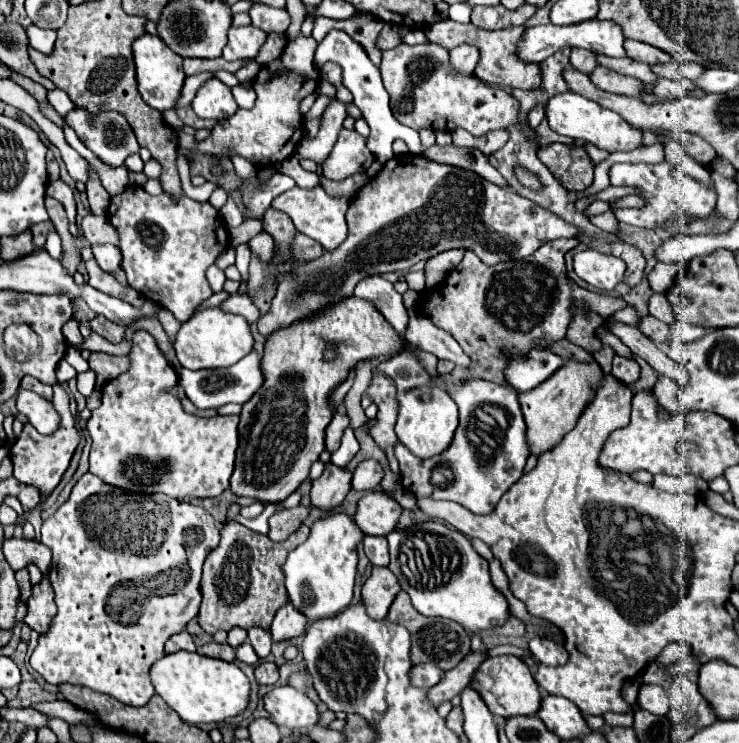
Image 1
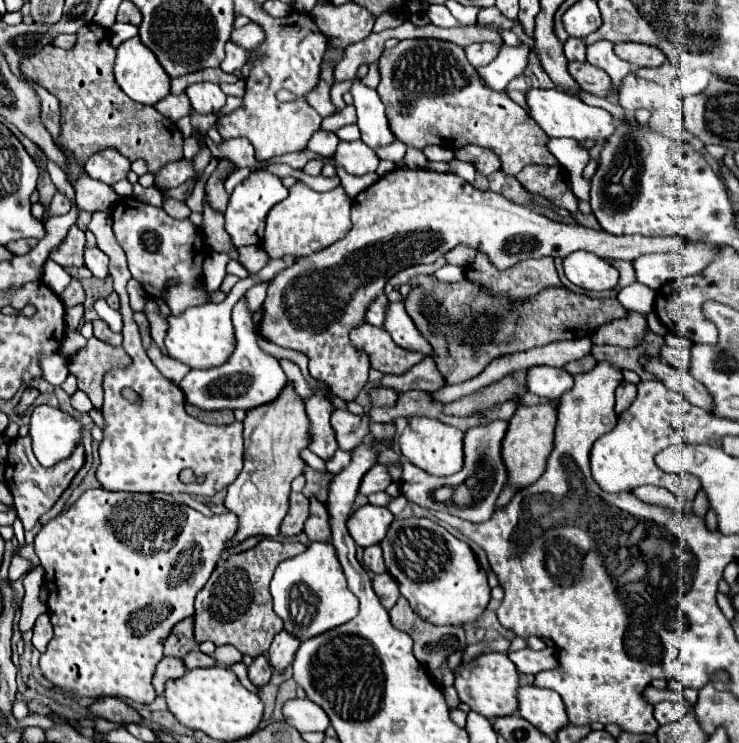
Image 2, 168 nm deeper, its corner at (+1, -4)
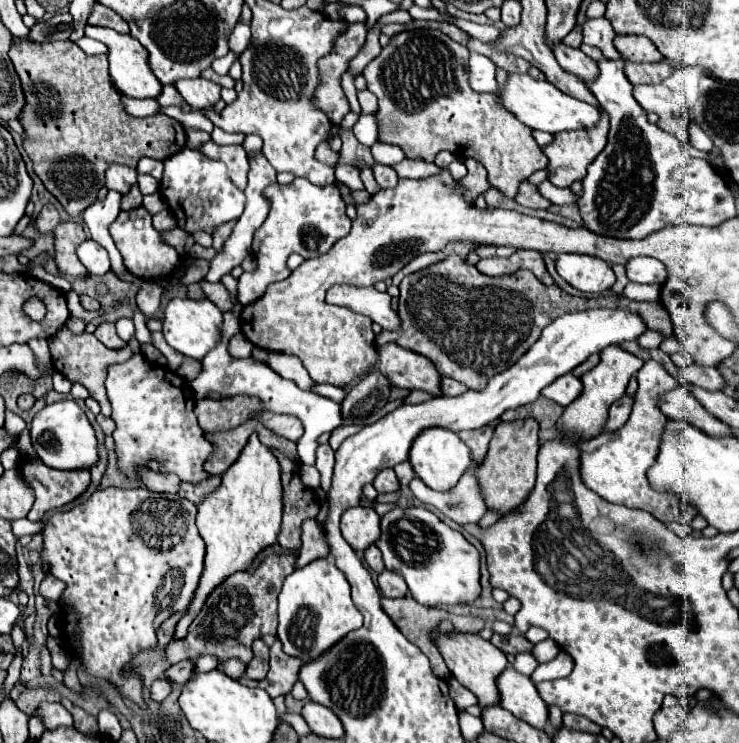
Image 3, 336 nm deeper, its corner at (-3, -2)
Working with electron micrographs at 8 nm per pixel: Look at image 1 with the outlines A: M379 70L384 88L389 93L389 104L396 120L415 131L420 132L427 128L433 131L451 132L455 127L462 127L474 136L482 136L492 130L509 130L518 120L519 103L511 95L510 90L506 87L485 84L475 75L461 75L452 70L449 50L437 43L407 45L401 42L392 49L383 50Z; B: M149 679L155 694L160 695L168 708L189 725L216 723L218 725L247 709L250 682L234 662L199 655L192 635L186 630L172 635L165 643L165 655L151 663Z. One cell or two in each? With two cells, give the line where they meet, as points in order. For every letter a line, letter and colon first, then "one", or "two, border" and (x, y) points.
A: one
B: two, border (196, 651), (180, 649), (165, 654)

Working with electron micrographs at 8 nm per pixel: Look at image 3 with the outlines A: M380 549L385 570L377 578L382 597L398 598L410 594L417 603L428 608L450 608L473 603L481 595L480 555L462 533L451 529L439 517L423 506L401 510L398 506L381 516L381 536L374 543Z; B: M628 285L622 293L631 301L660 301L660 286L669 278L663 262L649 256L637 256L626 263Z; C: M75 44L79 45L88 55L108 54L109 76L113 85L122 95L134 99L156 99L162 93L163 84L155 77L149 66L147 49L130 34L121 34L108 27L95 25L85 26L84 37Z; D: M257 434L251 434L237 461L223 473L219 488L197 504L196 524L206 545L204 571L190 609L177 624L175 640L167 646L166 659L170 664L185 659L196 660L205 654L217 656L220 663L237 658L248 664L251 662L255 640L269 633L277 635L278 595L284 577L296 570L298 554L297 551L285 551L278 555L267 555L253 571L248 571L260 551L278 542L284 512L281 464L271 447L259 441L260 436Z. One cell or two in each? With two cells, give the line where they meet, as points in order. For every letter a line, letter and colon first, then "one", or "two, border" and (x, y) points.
A: two, border (385, 568), (396, 572), (404, 580), (408, 593)
B: two, border (630, 282), (653, 283), (659, 286)
C: two, border (84, 35), (102, 42), (107, 48), (108, 53)
D: two, border (247, 570), (236, 570), (217, 584), (192, 619), (186, 634), (175, 640)

